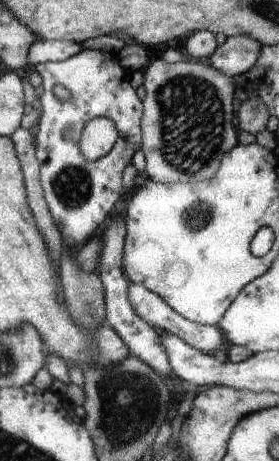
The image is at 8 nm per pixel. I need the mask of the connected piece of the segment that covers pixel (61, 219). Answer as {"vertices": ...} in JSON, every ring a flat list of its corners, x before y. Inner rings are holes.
{"vertices":[[82,50,63,62,38,64,35,70,41,74,43,87,39,133,35,140,41,188,53,224,61,234,62,245,69,254,75,254,95,236,95,231,125,193,122,174,131,164,133,154,141,150,140,122,144,106,129,83,130,74,117,64,114,54],[54,86,63,86,71,98,61,102,53,94],[97,117,113,120,119,138,107,156,89,162,80,153,80,140,87,121]]}

